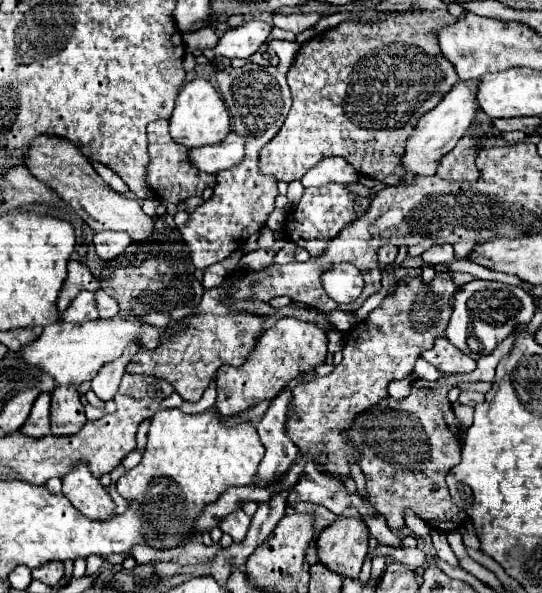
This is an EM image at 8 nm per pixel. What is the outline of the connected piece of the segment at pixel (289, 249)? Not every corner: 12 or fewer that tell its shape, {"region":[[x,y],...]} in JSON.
{"region":[[286,241],[274,263],[283,265],[295,261],[296,244]]}

